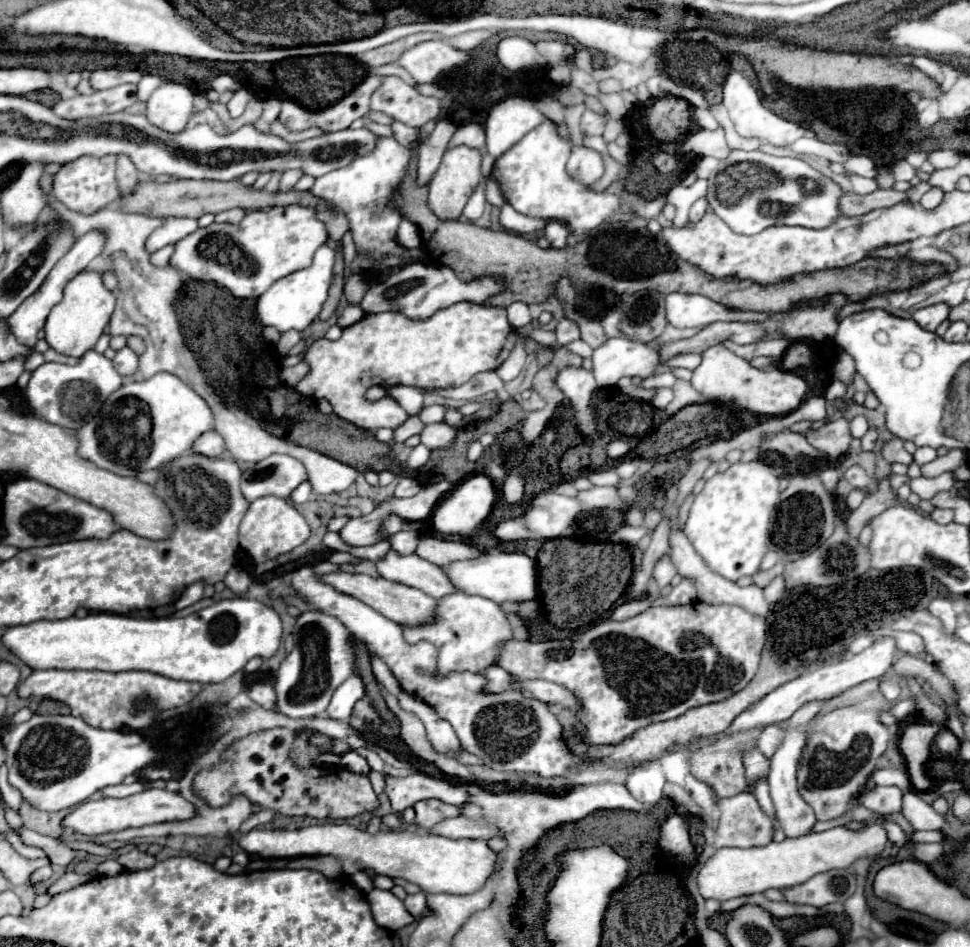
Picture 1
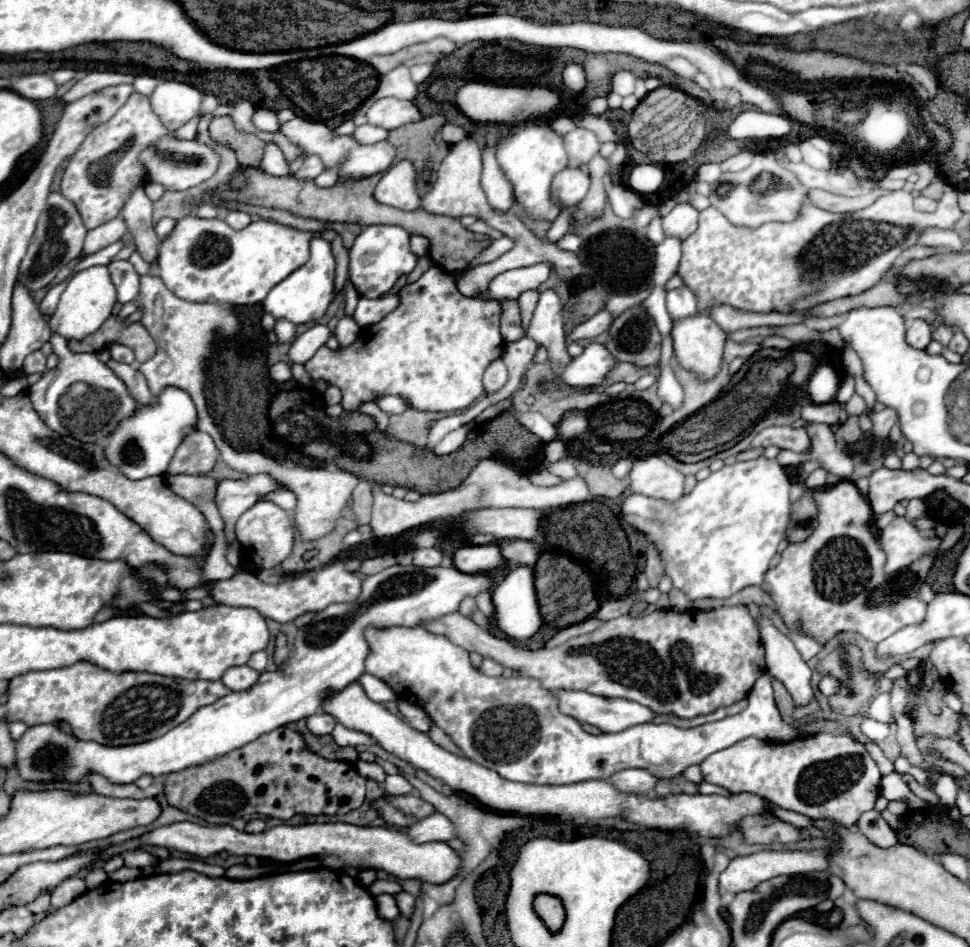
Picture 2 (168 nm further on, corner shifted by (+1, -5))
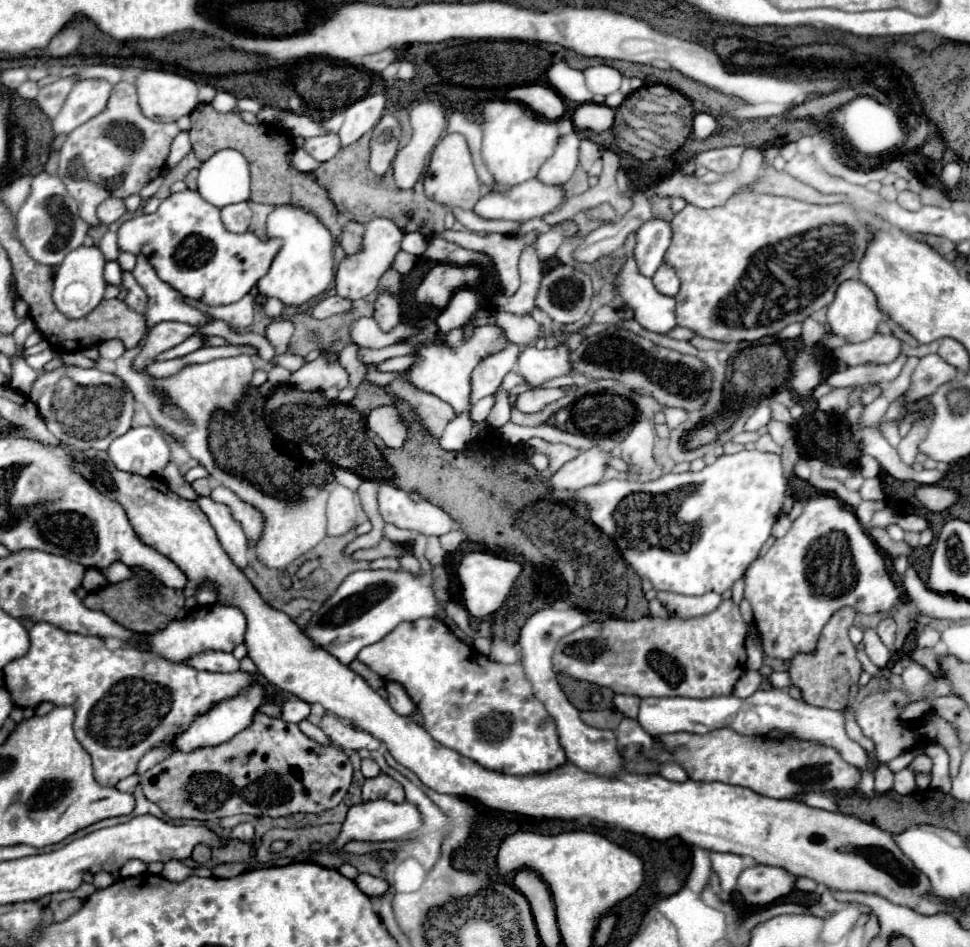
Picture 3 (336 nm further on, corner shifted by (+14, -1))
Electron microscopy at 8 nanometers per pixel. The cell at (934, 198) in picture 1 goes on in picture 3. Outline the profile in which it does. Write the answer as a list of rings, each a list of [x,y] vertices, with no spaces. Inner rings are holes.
[[[900,192],[898,194],[898,204],[906,210],[920,210],[922,208],[922,202],[920,202],[920,196],[914,194],[914,192]]]

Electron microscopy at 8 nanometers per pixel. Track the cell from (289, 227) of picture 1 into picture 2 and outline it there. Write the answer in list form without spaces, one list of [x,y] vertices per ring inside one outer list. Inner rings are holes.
[[[183,216],[177,220],[173,232],[161,242],[159,252],[159,276],[165,282],[165,286],[177,294],[183,300],[189,302],[223,302],[231,306],[251,306],[257,302],[263,302],[267,292],[285,280],[291,272],[301,268],[309,260],[309,240],[313,234],[299,232],[295,228],[269,222],[269,220],[257,220],[251,222],[243,230],[233,230],[227,222],[219,218],[199,218],[199,216]]]

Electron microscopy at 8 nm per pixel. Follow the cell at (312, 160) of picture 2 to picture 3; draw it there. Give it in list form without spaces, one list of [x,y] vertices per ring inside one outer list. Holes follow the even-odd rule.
[[[336,134],[306,138],[306,142],[304,142],[304,152],[308,152],[318,162],[330,160],[338,150],[340,150],[340,140]]]

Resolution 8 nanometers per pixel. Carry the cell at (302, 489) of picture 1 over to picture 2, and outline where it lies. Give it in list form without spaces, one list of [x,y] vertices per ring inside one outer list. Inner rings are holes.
[[[281,490],[281,492],[269,492],[269,496],[263,496],[265,500],[281,506],[283,510],[291,512],[295,508],[295,496],[289,490]]]

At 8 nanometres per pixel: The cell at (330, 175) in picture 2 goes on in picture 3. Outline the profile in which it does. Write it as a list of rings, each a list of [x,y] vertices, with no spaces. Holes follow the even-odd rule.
[[[370,94],[364,96],[362,100],[358,100],[356,104],[346,108],[346,122],[342,124],[338,136],[340,136],[340,144],[348,146],[352,142],[356,142],[360,136],[364,136],[368,130],[372,130],[386,108],[386,96],[384,94]]]

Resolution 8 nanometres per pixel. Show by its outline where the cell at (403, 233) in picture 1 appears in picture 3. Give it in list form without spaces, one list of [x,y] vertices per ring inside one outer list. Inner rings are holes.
[[[410,232],[410,234],[404,234],[404,240],[402,240],[402,250],[408,252],[408,254],[414,254],[414,256],[422,256],[428,248],[428,238],[426,236],[420,236],[420,232]]]

